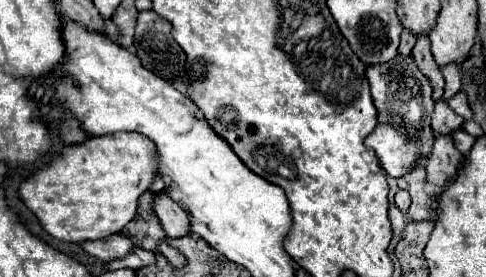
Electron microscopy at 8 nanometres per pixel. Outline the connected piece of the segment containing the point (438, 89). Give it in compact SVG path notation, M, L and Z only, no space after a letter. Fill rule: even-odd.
M419 36L417 44L413 48L413 58L415 58L415 66L419 68L421 74L425 74L425 78L429 78L431 88L433 88L433 102L437 102L443 94L443 74L439 70L439 66L435 64L431 50L429 50L429 38L427 36Z

